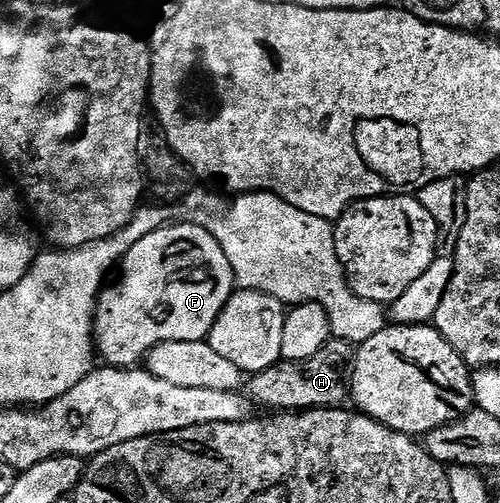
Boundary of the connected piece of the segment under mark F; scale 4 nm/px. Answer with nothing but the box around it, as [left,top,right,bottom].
[94,223,236,368]

